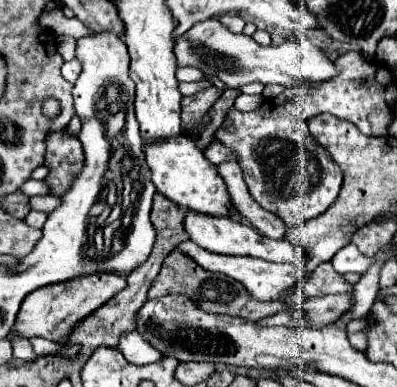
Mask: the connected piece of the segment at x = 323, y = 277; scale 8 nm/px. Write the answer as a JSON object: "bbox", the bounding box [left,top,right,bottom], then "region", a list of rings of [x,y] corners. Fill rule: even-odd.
{"bbox":[301,261,353,297],"region":[[[331,261],[321,263],[313,273],[311,281],[305,281],[301,285],[301,293],[309,297],[319,297],[319,295],[339,295],[339,293],[351,293],[353,285],[345,281],[343,275],[335,273]]]}

